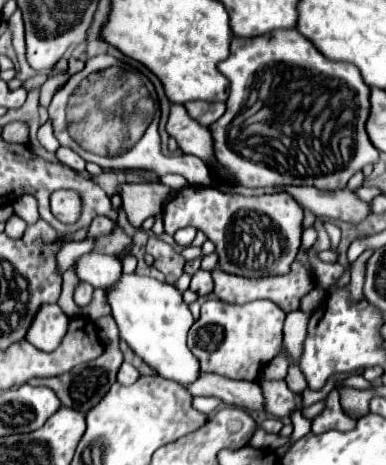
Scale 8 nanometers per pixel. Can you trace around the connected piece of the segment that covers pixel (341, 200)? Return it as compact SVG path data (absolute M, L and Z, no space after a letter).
M279 186L295 198L295 202L323 220L361 222L369 214L369 204L361 202L355 192L345 190L319 190L315 186Z

